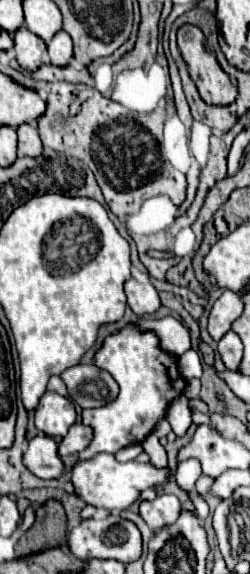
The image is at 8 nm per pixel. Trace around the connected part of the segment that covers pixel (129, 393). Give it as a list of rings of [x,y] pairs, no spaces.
[[[126,325],[120,333],[106,337],[94,361],[116,379],[120,395],[106,407],[82,411],[82,421],[94,429],[94,439],[88,449],[80,453],[80,459],[92,459],[98,453],[118,453],[126,445],[140,443],[166,415],[168,405],[184,391],[186,381],[178,373],[176,357],[164,353],[158,343],[160,339],[152,331],[140,333],[138,327],[132,325]]]

